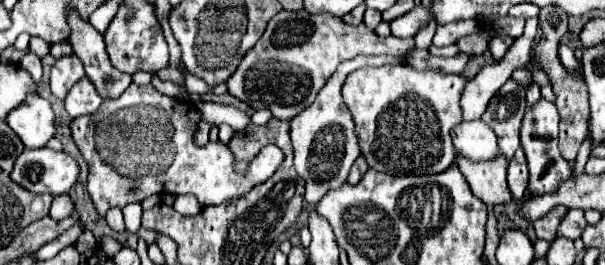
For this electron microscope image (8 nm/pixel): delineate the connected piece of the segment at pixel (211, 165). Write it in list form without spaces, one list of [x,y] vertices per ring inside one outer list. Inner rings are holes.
[[[131,83],[129,89],[119,99],[103,101],[95,115],[77,117],[71,123],[71,135],[73,135],[79,151],[83,153],[83,157],[89,165],[87,189],[89,189],[89,195],[93,199],[93,205],[97,205],[97,213],[105,215],[107,209],[111,209],[111,207],[123,209],[125,205],[135,203],[135,201],[143,201],[155,193],[195,195],[203,207],[209,207],[215,203],[225,203],[229,199],[237,199],[237,197],[245,195],[245,191],[249,191],[253,185],[267,181],[277,171],[277,167],[283,163],[283,151],[279,147],[267,145],[251,161],[245,177],[235,175],[235,171],[233,171],[235,157],[225,143],[221,143],[221,141],[219,143],[207,143],[203,147],[199,147],[195,143],[193,137],[195,137],[199,121],[201,121],[201,113],[197,111],[197,105],[193,105],[191,101],[165,97],[165,95],[157,93],[151,85],[137,87],[135,83]],[[97,121],[101,127],[99,153],[95,149],[95,125],[97,125]]]

